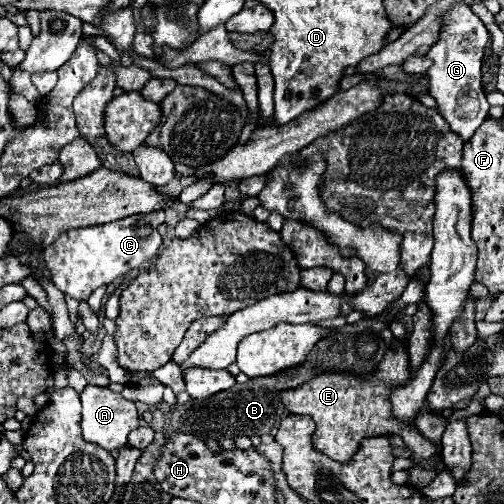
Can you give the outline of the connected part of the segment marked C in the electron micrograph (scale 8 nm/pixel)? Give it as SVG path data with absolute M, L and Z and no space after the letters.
M159 210L61 234L51 246L47 246L47 250L43 250L45 266L51 274L51 280L65 296L71 296L79 302L87 300L93 290L113 284L117 278L127 276L131 270L143 268L143 264L149 264L157 256L163 244L157 228L163 222L165 212Z

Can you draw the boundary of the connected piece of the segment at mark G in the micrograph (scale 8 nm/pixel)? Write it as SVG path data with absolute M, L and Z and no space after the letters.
M457 2L451 10L443 12L439 40L427 52L427 58L431 58L433 62L427 70L427 76L431 80L429 94L437 100L437 110L443 118L447 118L451 130L457 132L465 142L483 124L491 108L481 86L481 60L489 36L491 34L479 20L479 16L475 16L467 4Z

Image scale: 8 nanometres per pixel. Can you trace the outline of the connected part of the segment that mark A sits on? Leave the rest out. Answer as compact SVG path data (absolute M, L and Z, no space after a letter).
M87 384L85 390L81 392L81 404L83 404L83 418L81 418L79 426L83 430L83 438L109 452L123 448L127 444L129 432L139 428L139 414L137 414L135 404L125 400L121 394L113 392L107 386Z

